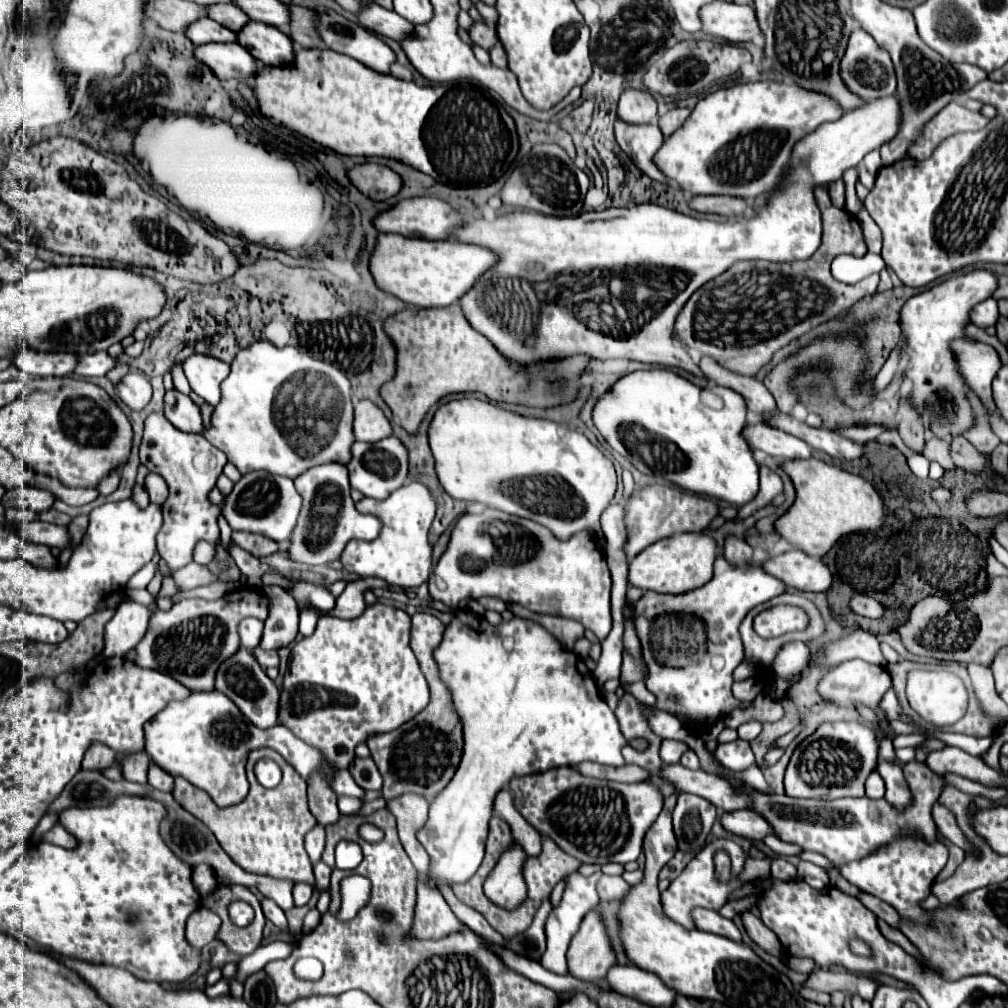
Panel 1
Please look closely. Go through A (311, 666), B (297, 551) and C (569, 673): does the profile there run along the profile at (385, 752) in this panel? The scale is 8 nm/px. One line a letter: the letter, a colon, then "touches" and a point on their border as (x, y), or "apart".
A: touches (425, 680)
B: apart
C: touches (453, 706)

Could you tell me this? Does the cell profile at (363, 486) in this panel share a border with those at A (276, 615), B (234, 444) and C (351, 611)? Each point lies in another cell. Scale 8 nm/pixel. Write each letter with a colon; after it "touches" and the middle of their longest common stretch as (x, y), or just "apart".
A: apart
B: touches (350, 453)
C: apart

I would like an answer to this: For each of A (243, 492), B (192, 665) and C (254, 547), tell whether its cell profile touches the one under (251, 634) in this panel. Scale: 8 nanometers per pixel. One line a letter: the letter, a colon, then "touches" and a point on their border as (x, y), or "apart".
A: apart
B: touches (239, 623)
C: apart

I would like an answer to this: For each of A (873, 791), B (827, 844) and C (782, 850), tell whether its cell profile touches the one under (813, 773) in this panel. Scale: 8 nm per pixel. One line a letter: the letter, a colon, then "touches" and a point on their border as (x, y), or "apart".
A: touches (866, 780)
B: touches (822, 798)
C: apart

